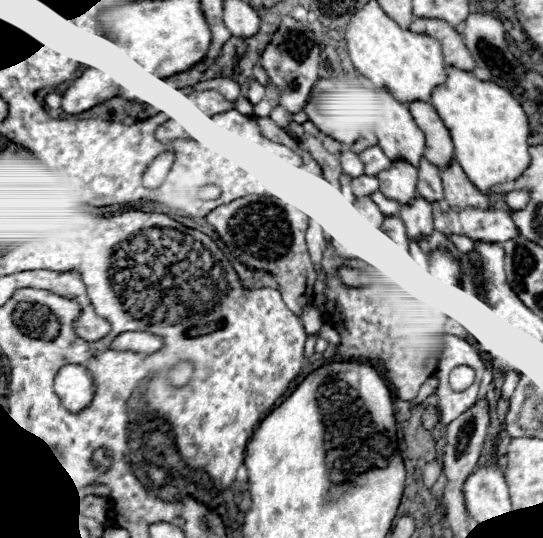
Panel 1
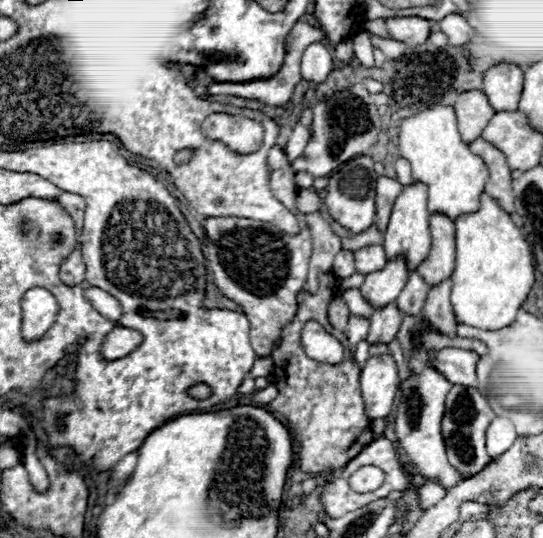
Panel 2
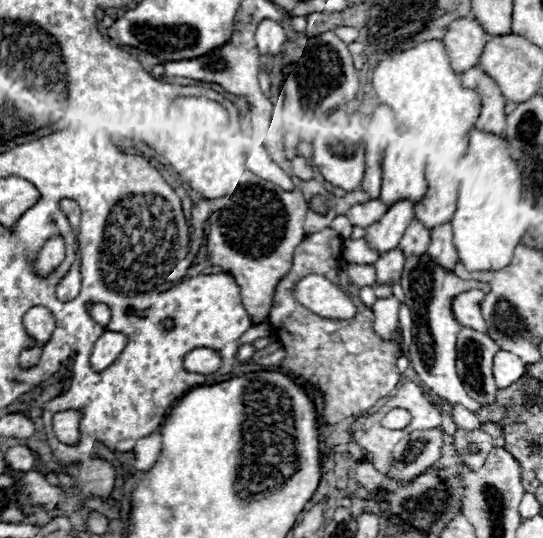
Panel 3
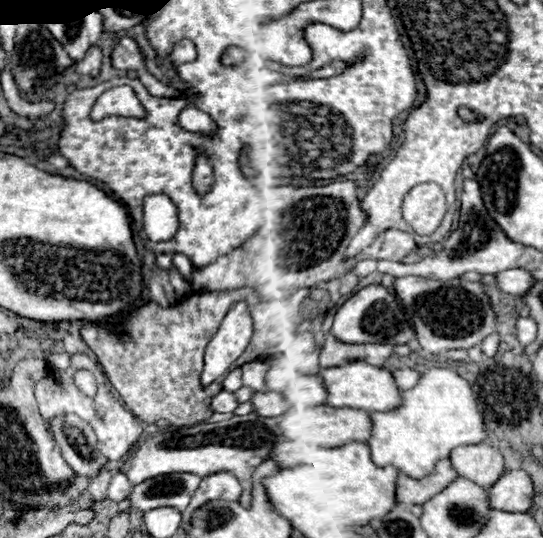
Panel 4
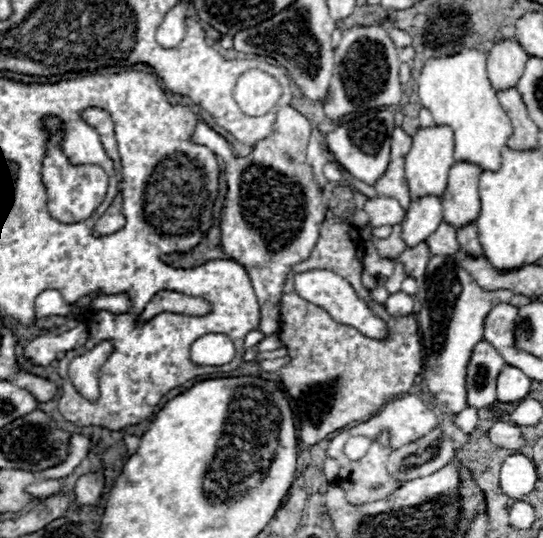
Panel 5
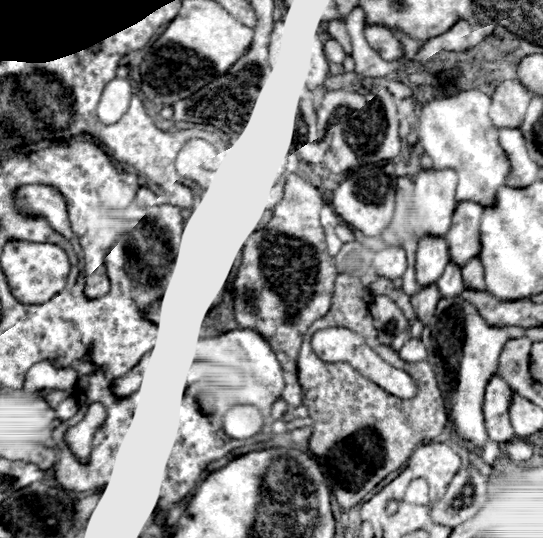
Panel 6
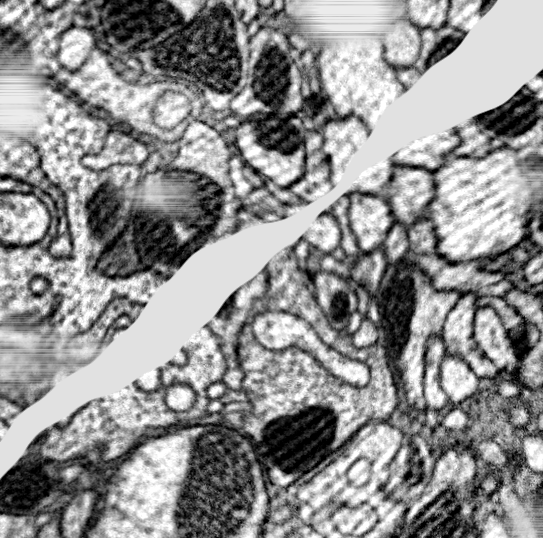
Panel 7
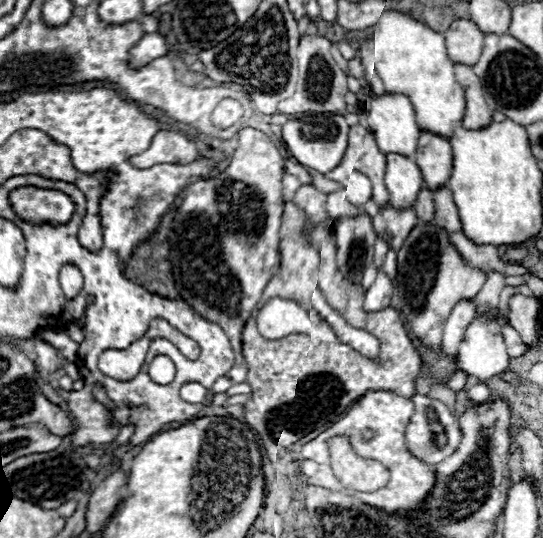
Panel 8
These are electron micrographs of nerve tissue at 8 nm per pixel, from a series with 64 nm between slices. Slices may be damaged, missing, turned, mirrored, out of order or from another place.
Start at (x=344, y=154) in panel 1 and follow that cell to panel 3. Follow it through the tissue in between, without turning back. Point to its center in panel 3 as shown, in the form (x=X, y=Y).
(x=341, y=224)

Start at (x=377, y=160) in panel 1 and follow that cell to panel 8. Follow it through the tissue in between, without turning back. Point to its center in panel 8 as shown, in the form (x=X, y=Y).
(x=355, y=186)

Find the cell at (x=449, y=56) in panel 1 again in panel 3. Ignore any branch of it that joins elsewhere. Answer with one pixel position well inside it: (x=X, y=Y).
(x=493, y=116)

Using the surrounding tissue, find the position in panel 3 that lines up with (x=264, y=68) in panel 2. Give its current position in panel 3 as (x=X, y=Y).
(x=218, y=49)

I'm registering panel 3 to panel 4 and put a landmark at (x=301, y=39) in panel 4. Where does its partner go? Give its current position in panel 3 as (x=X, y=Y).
(x=42, y=239)

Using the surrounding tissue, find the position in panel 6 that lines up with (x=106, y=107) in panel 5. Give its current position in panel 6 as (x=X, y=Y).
(x=55, y=187)

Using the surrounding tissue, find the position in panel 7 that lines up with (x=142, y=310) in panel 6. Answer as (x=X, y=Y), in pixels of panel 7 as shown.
(x=98, y=268)

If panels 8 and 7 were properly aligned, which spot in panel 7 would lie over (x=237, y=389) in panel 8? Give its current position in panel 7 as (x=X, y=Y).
(x=231, y=399)

